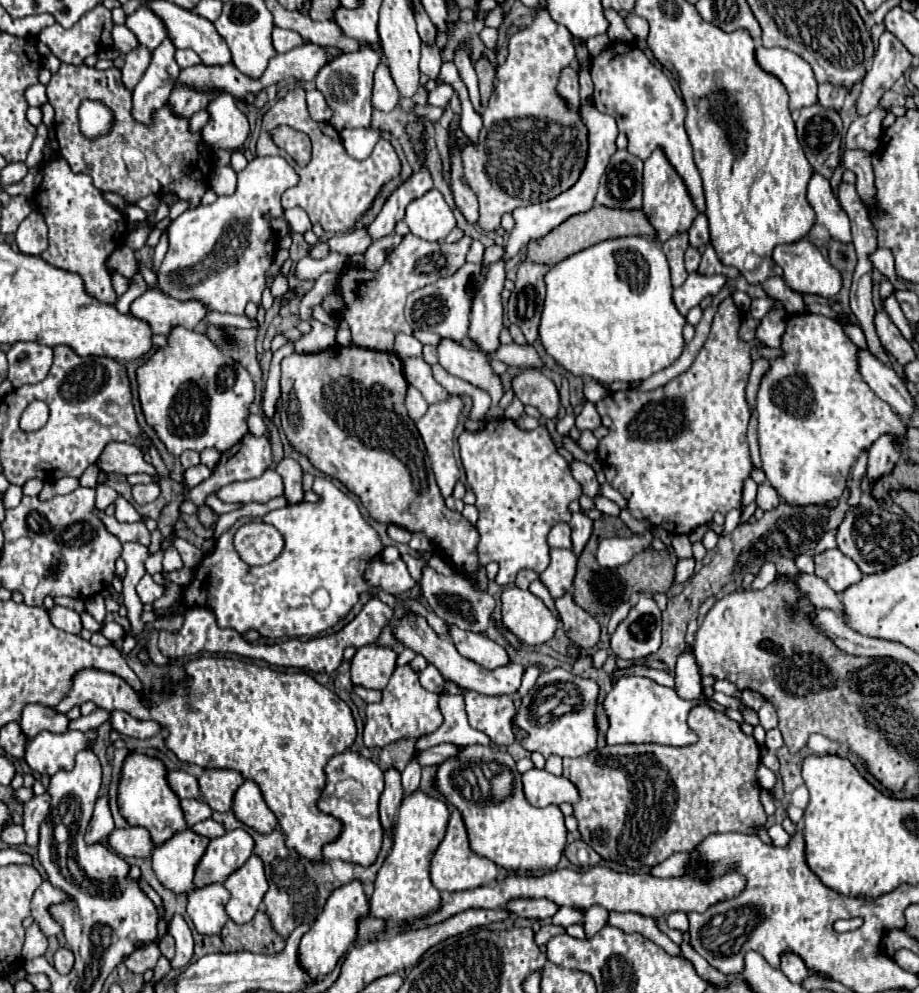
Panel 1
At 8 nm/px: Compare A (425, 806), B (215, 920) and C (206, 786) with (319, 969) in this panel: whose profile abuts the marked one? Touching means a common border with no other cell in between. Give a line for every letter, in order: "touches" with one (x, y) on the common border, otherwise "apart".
A: touches (368, 906)
B: apart
C: apart

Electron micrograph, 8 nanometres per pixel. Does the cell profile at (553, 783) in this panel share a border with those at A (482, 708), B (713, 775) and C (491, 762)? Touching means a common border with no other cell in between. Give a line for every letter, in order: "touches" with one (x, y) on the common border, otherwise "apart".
A: apart
B: touches (575, 787)
C: touches (527, 799)

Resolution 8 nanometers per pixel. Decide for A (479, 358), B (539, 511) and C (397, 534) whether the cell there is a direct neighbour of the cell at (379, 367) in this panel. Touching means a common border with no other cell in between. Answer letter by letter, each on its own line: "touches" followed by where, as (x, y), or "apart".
A: apart
B: touches (477, 545)
C: touches (400, 526)

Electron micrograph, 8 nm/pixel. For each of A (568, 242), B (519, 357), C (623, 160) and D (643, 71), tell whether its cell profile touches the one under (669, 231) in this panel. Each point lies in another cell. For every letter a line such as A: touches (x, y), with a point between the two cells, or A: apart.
A: touches (649, 222)
B: apart
C: touches (642, 185)
D: touches (677, 174)

